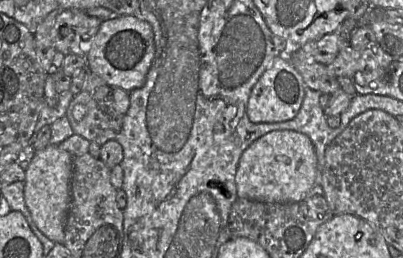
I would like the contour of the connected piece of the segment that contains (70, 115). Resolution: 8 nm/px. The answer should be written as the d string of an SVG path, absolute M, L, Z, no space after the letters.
M88 70L86 83L72 98L65 114L74 134L80 135L89 142L95 142L99 146L116 139L122 127L123 115L115 108L112 90L113 88L102 78Z

